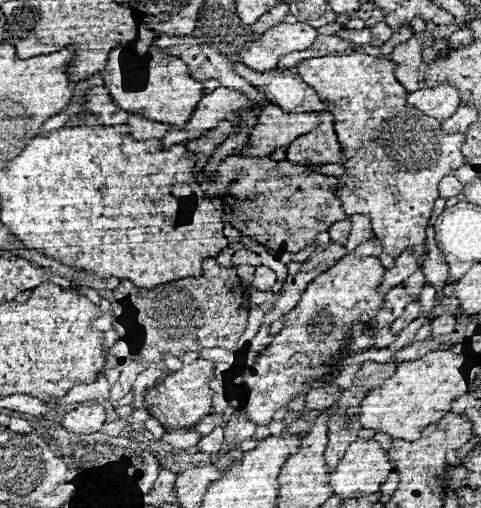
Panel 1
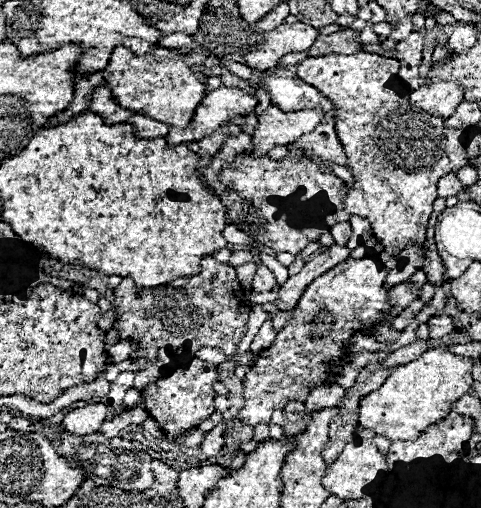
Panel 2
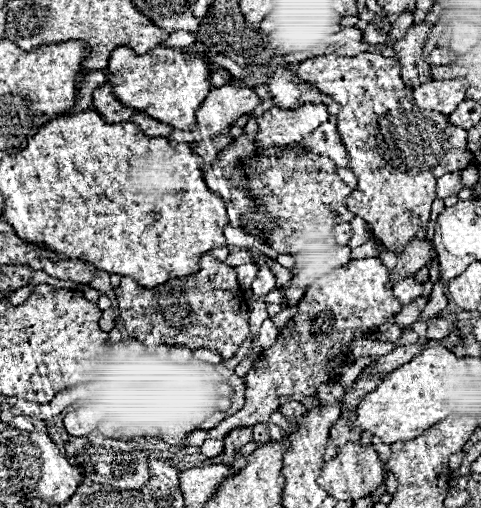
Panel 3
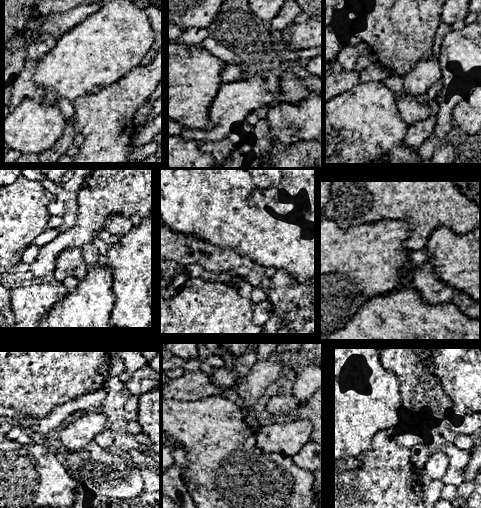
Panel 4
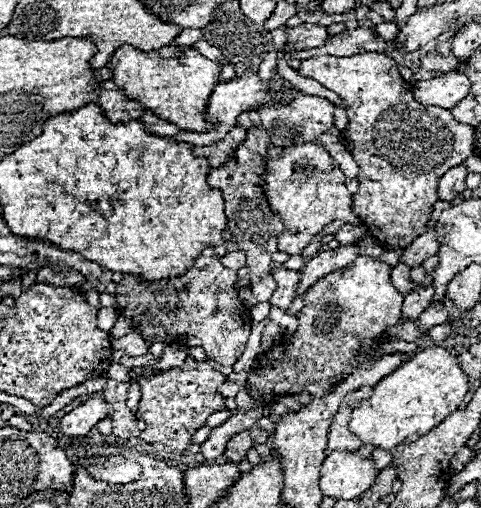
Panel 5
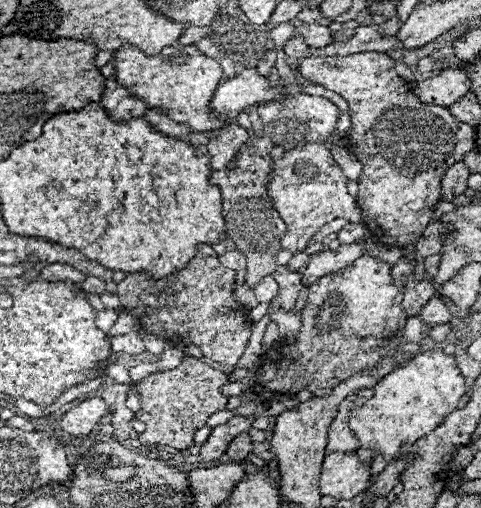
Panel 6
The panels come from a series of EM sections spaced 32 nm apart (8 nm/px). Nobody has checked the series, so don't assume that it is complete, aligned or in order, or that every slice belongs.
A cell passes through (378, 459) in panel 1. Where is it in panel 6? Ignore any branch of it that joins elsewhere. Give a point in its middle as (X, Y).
(342, 476)

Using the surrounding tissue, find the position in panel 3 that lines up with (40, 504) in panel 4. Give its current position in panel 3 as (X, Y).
(42, 491)

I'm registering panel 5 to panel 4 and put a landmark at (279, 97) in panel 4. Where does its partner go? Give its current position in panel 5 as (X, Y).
(270, 100)

